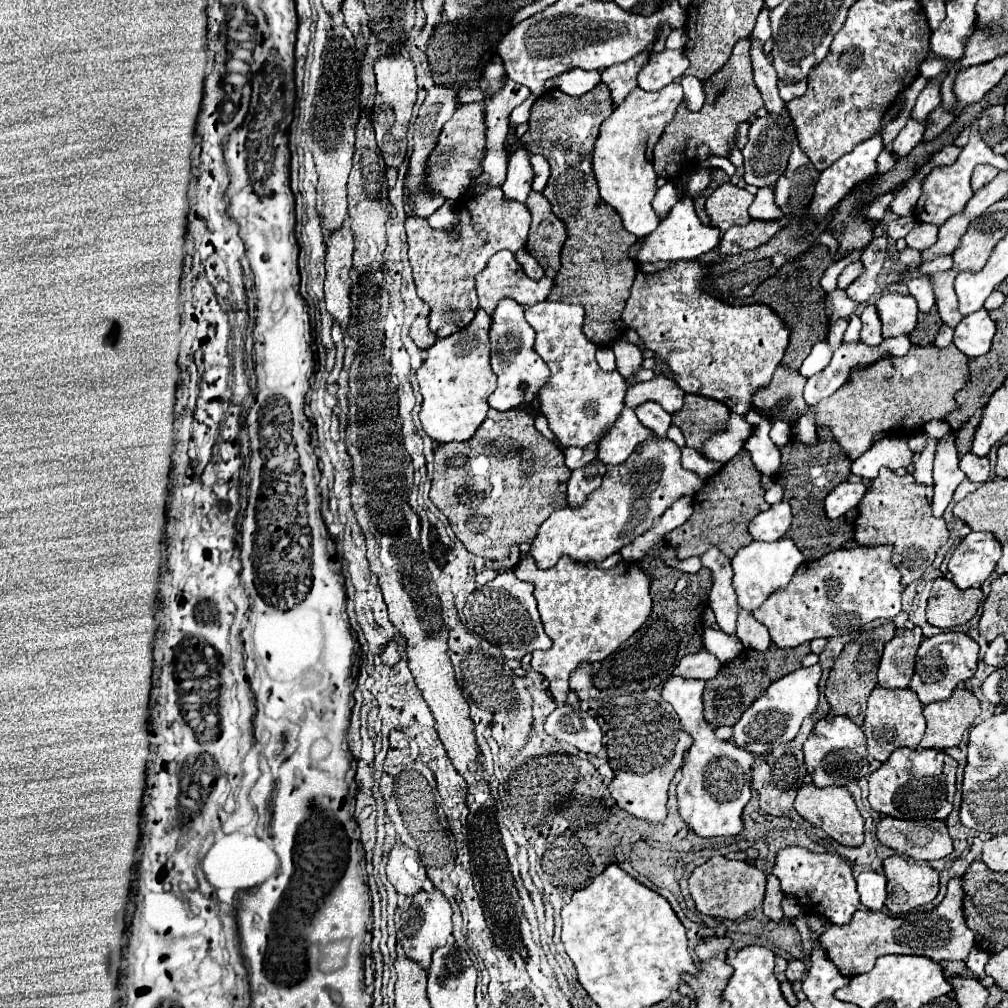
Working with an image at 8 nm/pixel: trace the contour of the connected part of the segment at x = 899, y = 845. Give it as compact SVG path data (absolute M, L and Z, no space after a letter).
M882 817L876 829L882 845L894 849L898 855L930 861L952 853L952 841L944 821L910 821Z

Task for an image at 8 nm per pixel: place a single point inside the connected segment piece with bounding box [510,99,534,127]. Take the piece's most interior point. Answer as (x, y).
(520, 115)

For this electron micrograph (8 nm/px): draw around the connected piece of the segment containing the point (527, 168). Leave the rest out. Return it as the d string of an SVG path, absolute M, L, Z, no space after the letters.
M510 127L508 131L508 143L514 147L512 155L510 155L510 165L508 165L508 179L502 185L502 191L508 199L516 199L516 201L526 201L528 193L532 191L532 165L530 165L530 157L532 153L528 151L528 147L520 141L516 129Z

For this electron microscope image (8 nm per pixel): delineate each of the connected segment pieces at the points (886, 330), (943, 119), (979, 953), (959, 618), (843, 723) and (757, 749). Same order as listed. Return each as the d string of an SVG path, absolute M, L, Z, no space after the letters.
M884 293L878 301L878 315L882 321L882 335L896 337L902 333L912 333L916 327L918 305L912 295L898 295L898 293Z
M936 107L936 109L928 115L928 127L926 127L926 131L924 131L924 139L922 139L922 141L936 139L952 121L954 121L954 113L944 111L944 107Z
M972 949L970 951L970 955L968 955L968 959L966 959L966 967L978 977L978 975L982 975L984 973L984 965L988 963L988 953L986 951L982 951L982 949Z
M936 579L928 599L928 623L940 629L952 629L968 623L982 601L980 589L960 591L950 579Z
M828 715L816 723L814 731L804 743L804 759L806 769L816 787L830 787L830 785L844 787L850 781L860 781L862 777L868 775L866 737L852 719L842 715Z
M820 665L814 667L802 667L794 673L784 675L782 679L778 679L776 683L772 683L762 697L758 697L738 719L738 723L732 727L732 741L742 747L748 749L754 755L764 755L768 751L772 751L776 745L792 741L798 731L802 721L816 709L818 705L818 681L820 681L822 669Z

